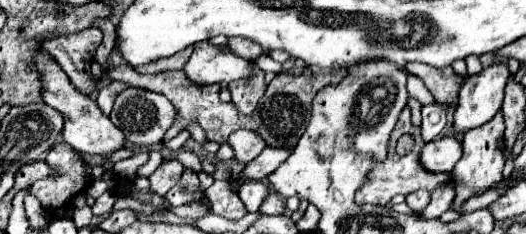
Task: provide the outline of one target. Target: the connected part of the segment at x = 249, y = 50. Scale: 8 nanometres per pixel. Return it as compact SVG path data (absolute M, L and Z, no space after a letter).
M230 38L228 48L230 48L232 52L236 52L238 56L248 58L248 60L256 60L258 56L268 54L268 52L264 52L264 50L262 50L262 46L258 46L258 44L254 44L254 42L250 42L248 38Z

